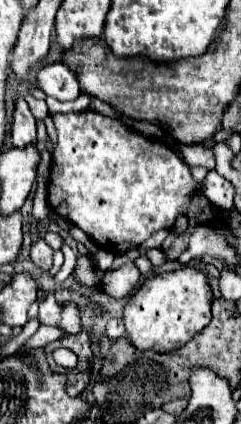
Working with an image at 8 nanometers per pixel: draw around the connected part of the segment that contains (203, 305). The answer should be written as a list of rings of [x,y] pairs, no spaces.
[[[182,267],[178,271],[154,275],[140,285],[124,307],[126,335],[140,351],[152,349],[156,353],[168,353],[180,349],[210,323],[212,299],[212,287],[200,269]]]

